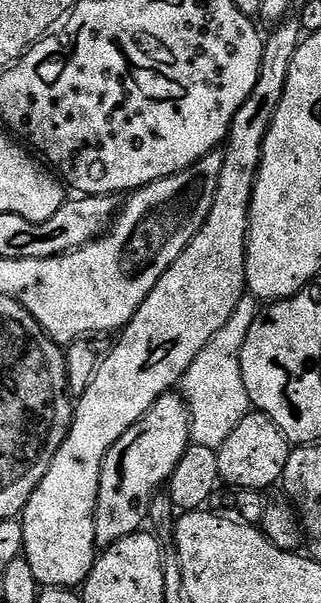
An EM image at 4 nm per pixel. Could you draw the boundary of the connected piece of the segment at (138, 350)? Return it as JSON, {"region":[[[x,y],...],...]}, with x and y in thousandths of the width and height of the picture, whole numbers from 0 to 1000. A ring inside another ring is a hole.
{"region":[[[900,27],[888,30],[882,36],[850,41],[844,50],[847,58],[832,58],[832,61],[822,63],[816,106],[804,113],[804,133],[791,138],[791,148],[779,151],[779,159],[766,159],[766,172],[754,172],[754,179],[741,179],[741,186],[729,194],[723,194],[723,211],[710,214],[704,240],[692,249],[698,259],[698,264],[692,265],[692,292],[679,292],[679,318],[667,318],[667,345],[654,345],[654,358],[642,358],[642,371],[629,371],[629,378],[617,386],[611,386],[604,398],[592,398],[592,405],[573,413],[567,425],[555,425],[555,431],[542,431],[542,438],[530,438],[530,444],[505,458],[505,464],[492,464],[492,471],[474,479],[467,491],[455,491],[455,498],[439,504],[436,514],[405,529],[396,541],[386,542],[380,552],[371,556],[371,561],[377,559],[374,569],[368,569],[340,587],[333,582],[333,585],[321,589],[312,609],[299,612],[299,620],[287,627],[283,637],[274,638],[262,653],[246,655],[243,665],[234,668],[224,690],[224,708],[212,711],[212,721],[193,736],[193,743],[181,743],[181,750],[168,756],[168,763],[156,769],[156,776],[143,783],[131,803],[118,803],[118,809],[103,816],[93,823],[93,829],[81,836],[81,842],[69,854],[69,864],[75,869],[75,925],[93,935],[93,942],[106,947],[106,955],[121,962],[128,973],[259,973],[262,964],[268,964],[280,955],[287,939],[299,934],[305,924],[305,907],[299,902],[299,831],[312,821],[312,784],[318,783],[318,769],[330,763],[343,743],[355,743],[355,736],[399,715],[402,710],[445,697],[461,678],[477,673],[498,658],[526,652],[539,643],[558,642],[564,627],[573,625],[573,619],[579,619],[592,610],[592,604],[604,604],[617,584],[629,584],[629,577],[642,577],[642,570],[654,570],[654,564],[679,551],[679,544],[692,544],[692,537],[704,537],[704,531],[717,531],[717,524],[729,524],[729,511],[741,511],[748,499],[766,493],[766,483],[773,481],[773,459],[766,458],[766,425],[773,423],[773,350],[785,345],[785,320],[798,310],[798,294],[810,284],[816,244],[822,244],[822,234],[829,232],[829,219],[841,212],[854,192],[866,186],[866,172],[879,172],[879,159],[891,153],[891,133],[903,126],[903,100],[916,100],[916,86],[928,86],[928,80],[941,68],[931,28]]]}

